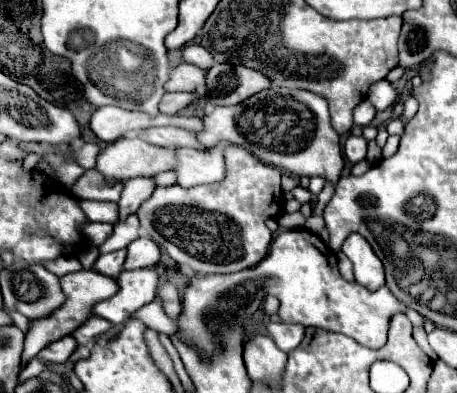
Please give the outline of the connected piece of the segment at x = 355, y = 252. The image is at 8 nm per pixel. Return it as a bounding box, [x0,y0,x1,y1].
[342,233,384,291]

